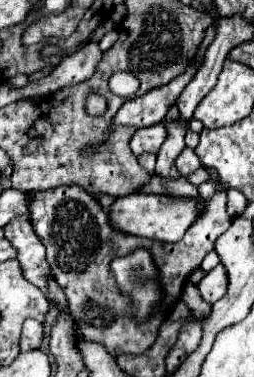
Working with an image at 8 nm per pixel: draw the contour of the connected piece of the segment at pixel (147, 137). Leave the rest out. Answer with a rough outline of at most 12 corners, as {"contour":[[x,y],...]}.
{"contour":[[165,126],[139,128],[129,140],[135,156],[157,154],[167,138]]}

